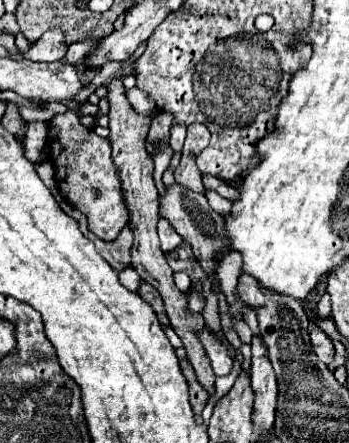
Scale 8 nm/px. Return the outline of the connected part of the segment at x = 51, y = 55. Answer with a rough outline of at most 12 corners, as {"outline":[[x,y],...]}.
{"outline":[[51,27],[23,57],[57,61],[65,57],[65,33]]}

